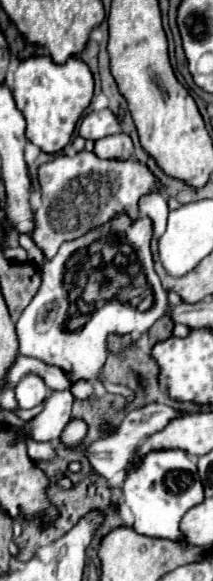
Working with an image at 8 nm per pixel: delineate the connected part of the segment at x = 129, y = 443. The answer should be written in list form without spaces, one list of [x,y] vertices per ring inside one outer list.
[[[150,403],[150,405],[142,407],[142,409],[130,411],[130,413],[124,417],[124,421],[120,423],[120,427],[118,427],[118,431],[116,431],[114,435],[110,435],[110,437],[106,437],[106,439],[98,439],[98,441],[94,441],[94,443],[88,447],[86,455],[88,455],[88,459],[90,459],[90,463],[92,463],[92,467],[94,467],[94,471],[98,471],[98,475],[102,475],[108,483],[120,485],[120,479],[122,479],[122,475],[124,475],[126,465],[130,463],[130,457],[132,457],[134,449],[136,449],[148,435],[152,435],[154,431],[164,429],[166,423],[168,423],[170,419],[176,419],[176,417],[182,417],[182,413],[178,413],[176,409],[172,409],[172,407],[168,407],[168,405],[158,405],[158,403]]]

